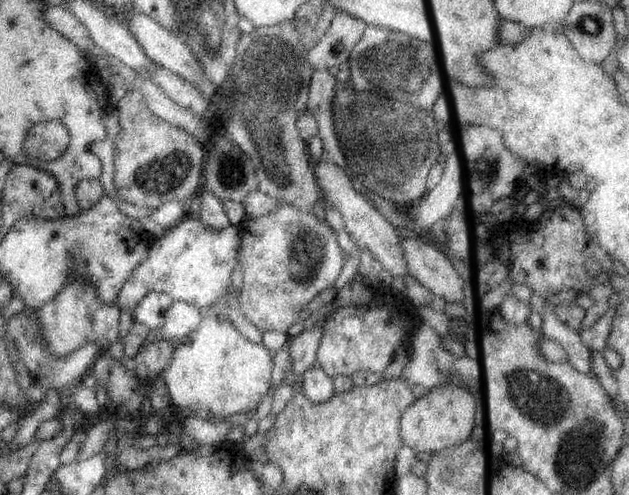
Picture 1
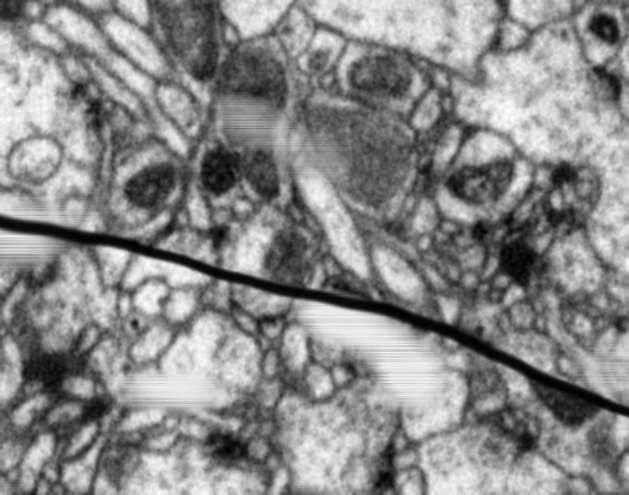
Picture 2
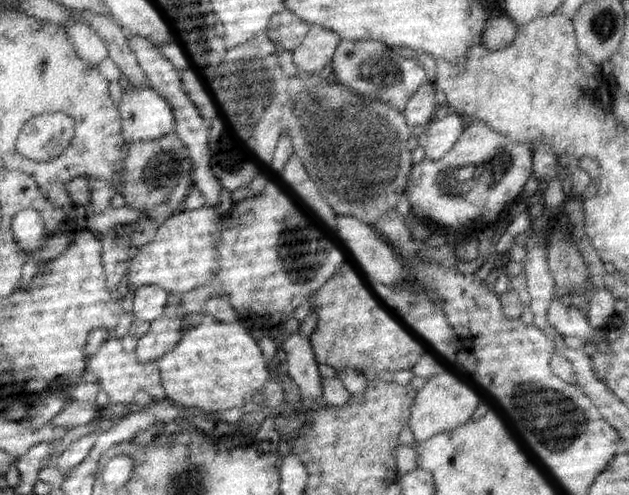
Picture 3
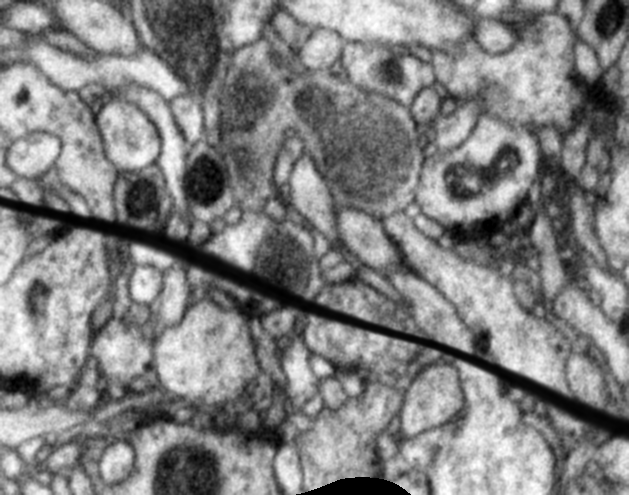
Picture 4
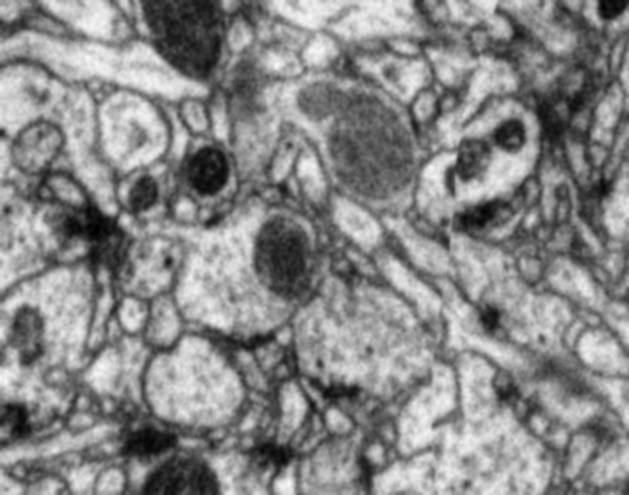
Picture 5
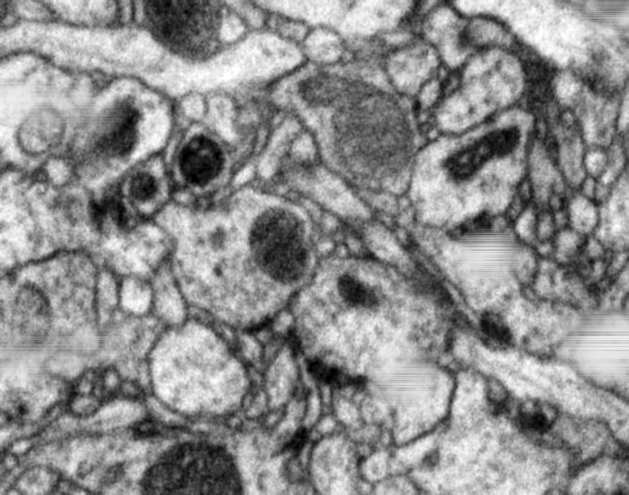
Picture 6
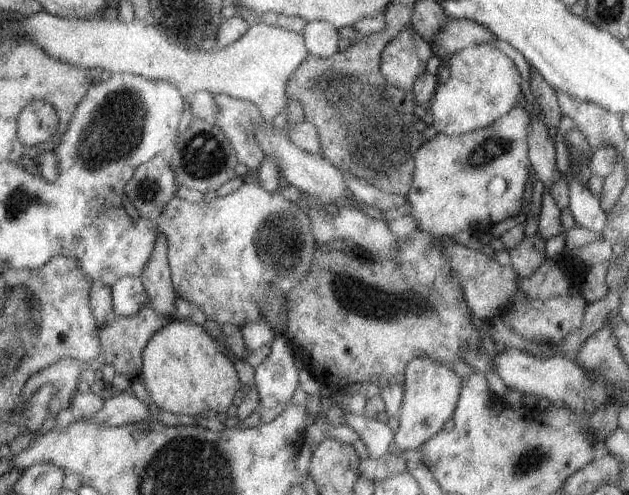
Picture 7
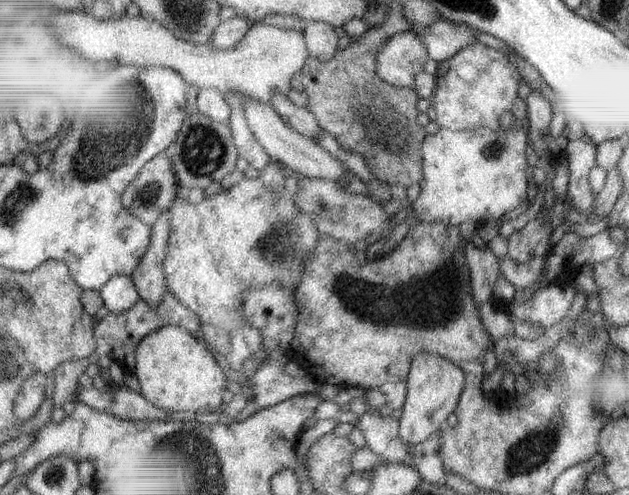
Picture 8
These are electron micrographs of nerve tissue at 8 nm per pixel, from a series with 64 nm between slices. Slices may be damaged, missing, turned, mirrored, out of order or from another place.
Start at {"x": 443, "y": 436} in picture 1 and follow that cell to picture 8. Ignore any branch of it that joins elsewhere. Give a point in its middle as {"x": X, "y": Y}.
{"x": 434, "y": 387}

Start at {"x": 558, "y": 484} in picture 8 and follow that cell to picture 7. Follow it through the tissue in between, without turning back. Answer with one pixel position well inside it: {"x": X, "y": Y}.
{"x": 603, "y": 472}

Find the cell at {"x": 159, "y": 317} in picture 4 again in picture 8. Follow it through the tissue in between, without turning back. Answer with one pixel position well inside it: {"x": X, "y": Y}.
{"x": 148, "y": 281}

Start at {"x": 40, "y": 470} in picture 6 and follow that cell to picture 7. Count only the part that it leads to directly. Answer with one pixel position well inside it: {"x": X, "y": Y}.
{"x": 39, "y": 484}

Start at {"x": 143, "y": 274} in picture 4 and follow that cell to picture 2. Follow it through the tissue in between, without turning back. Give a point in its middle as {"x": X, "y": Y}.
{"x": 149, "y": 298}

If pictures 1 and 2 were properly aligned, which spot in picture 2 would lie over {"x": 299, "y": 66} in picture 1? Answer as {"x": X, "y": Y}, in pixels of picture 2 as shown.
{"x": 283, "y": 76}

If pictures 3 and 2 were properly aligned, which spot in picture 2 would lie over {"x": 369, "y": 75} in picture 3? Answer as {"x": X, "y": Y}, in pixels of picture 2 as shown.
{"x": 374, "y": 79}

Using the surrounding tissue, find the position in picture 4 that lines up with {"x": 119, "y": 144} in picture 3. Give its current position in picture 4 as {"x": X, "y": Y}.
{"x": 106, "y": 165}

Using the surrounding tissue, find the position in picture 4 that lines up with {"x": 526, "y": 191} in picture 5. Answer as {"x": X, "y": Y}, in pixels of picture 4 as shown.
{"x": 521, "y": 211}

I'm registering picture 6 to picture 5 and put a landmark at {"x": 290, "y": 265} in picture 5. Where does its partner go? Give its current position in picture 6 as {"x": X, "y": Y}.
{"x": 290, "y": 254}

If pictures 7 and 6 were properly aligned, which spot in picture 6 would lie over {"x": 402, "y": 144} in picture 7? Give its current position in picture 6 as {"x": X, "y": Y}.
{"x": 400, "y": 144}

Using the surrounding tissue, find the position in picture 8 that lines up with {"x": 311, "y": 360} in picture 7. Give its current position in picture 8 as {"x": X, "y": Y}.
{"x": 310, "y": 364}

